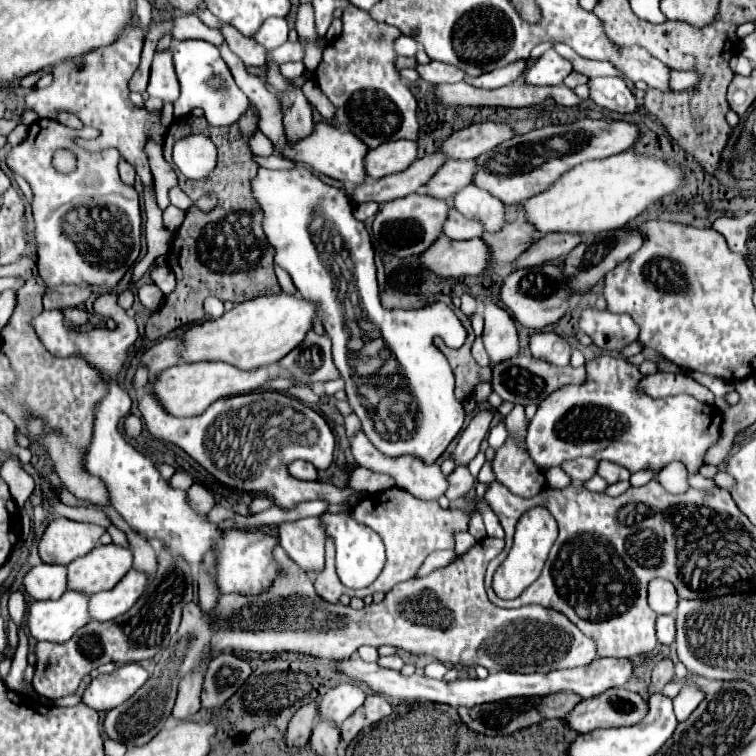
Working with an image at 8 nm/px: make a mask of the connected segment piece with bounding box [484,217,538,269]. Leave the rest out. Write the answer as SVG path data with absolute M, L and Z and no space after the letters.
M524 217L506 223L498 233L486 233L484 241L492 247L492 269L518 259L536 239L536 227Z

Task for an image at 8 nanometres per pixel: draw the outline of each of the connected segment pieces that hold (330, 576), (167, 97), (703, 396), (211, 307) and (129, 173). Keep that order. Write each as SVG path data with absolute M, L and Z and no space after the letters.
M327 538L325 543L325 566L316 581L314 581L314 587L316 587L316 593L328 601L328 603L338 603L340 597L333 597L333 579L339 579L336 574L336 568L334 566L334 558L336 552L334 552L334 541L333 539Z
M170 51L154 55L150 83L148 83L148 95L158 97L168 103L174 103L178 99L180 87L178 87L178 79L174 73Z
M654 373L646 375L638 383L638 391L646 393L654 399L668 397L668 395L692 395L694 399L702 403L712 403L714 405L714 395L700 383L696 383L690 375L684 373Z
M210 297L210 299L206 301L206 315L212 317L212 319L216 319L216 317L220 317L222 313L224 313L224 305L222 305L222 301L216 299L216 297Z
M120 161L120 165L118 165L118 169L120 169L120 179L126 183L126 185L134 185L134 177L136 177L136 171L134 171L134 167L128 163L128 161Z

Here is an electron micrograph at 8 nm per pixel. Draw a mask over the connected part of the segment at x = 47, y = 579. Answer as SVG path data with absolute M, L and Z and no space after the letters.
M40 563L24 577L24 587L26 587L28 595L36 601L58 599L68 589L66 567Z

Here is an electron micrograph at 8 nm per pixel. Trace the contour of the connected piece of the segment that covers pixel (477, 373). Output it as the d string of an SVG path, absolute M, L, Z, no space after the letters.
M474 331L468 333L468 345L460 349L450 349L446 345L438 345L438 349L446 355L446 359L452 365L452 371L456 375L456 399L464 401L472 395L474 385L480 381L490 381L490 367L480 367L476 359L470 353L470 347L474 343Z

